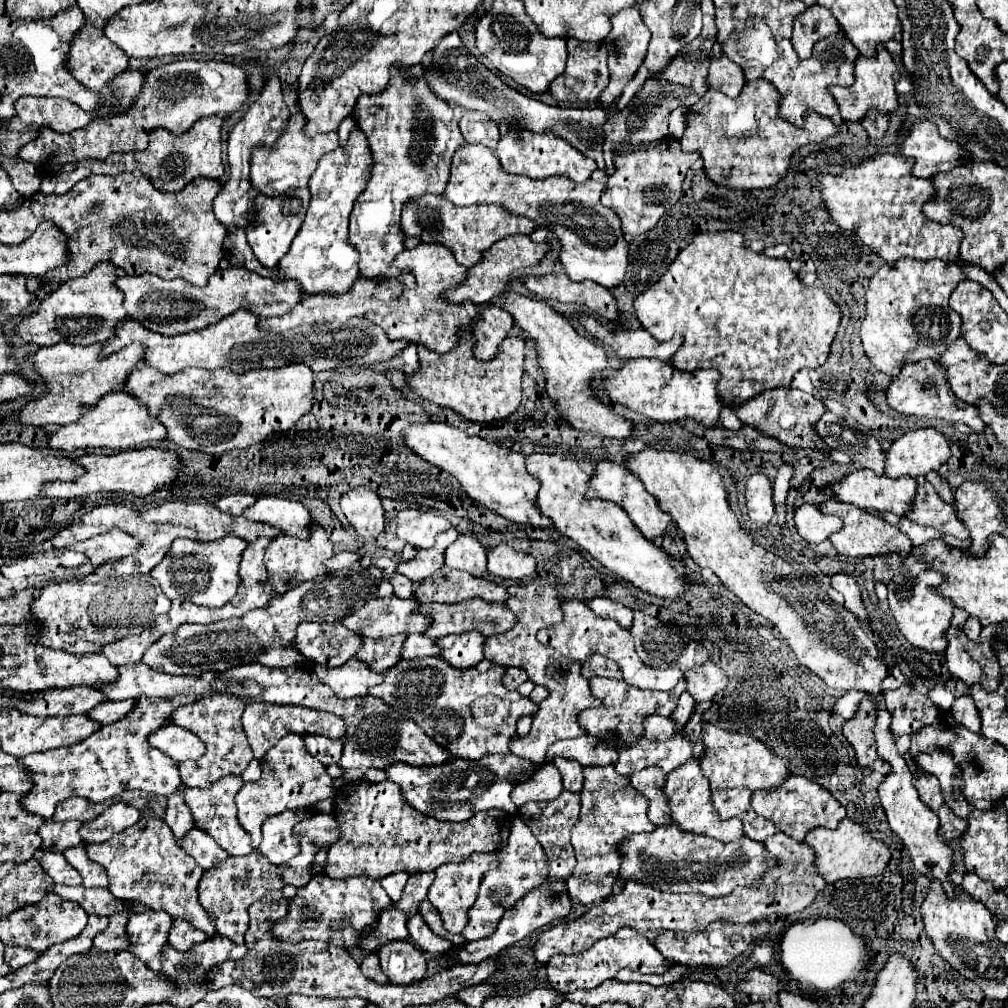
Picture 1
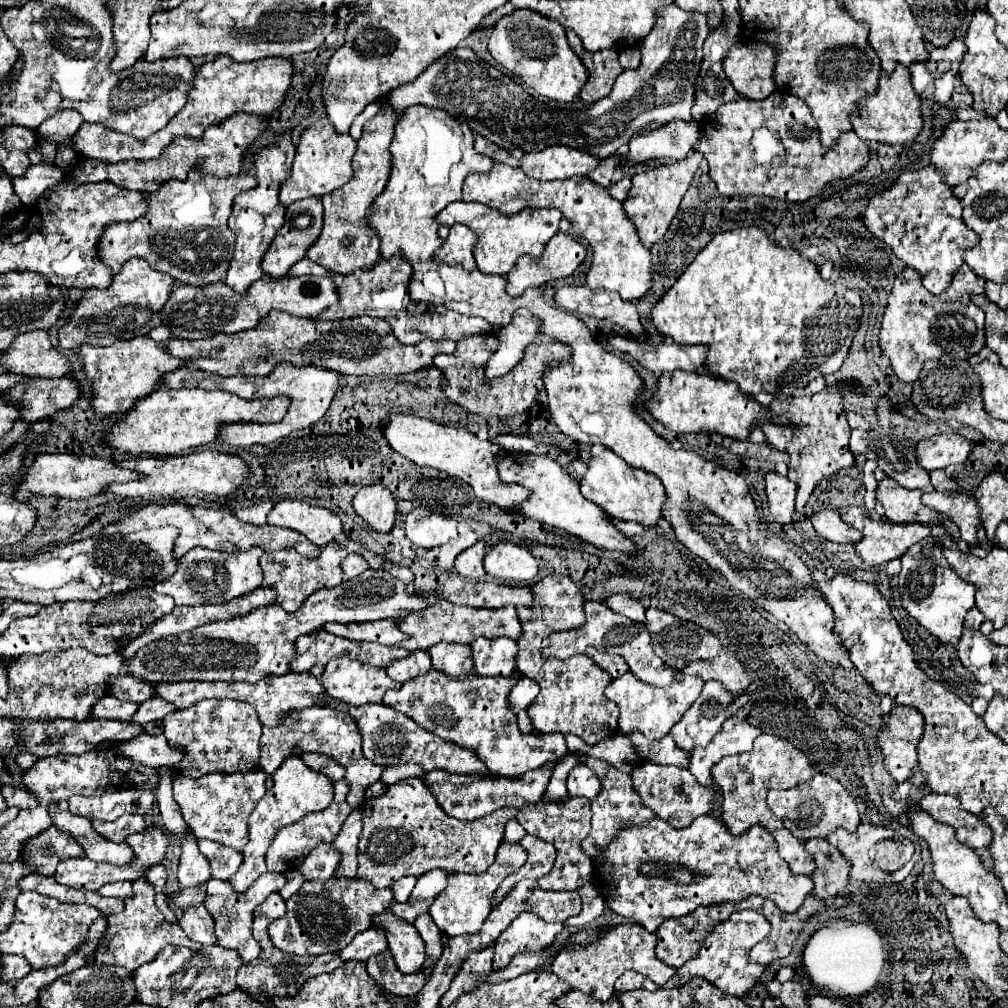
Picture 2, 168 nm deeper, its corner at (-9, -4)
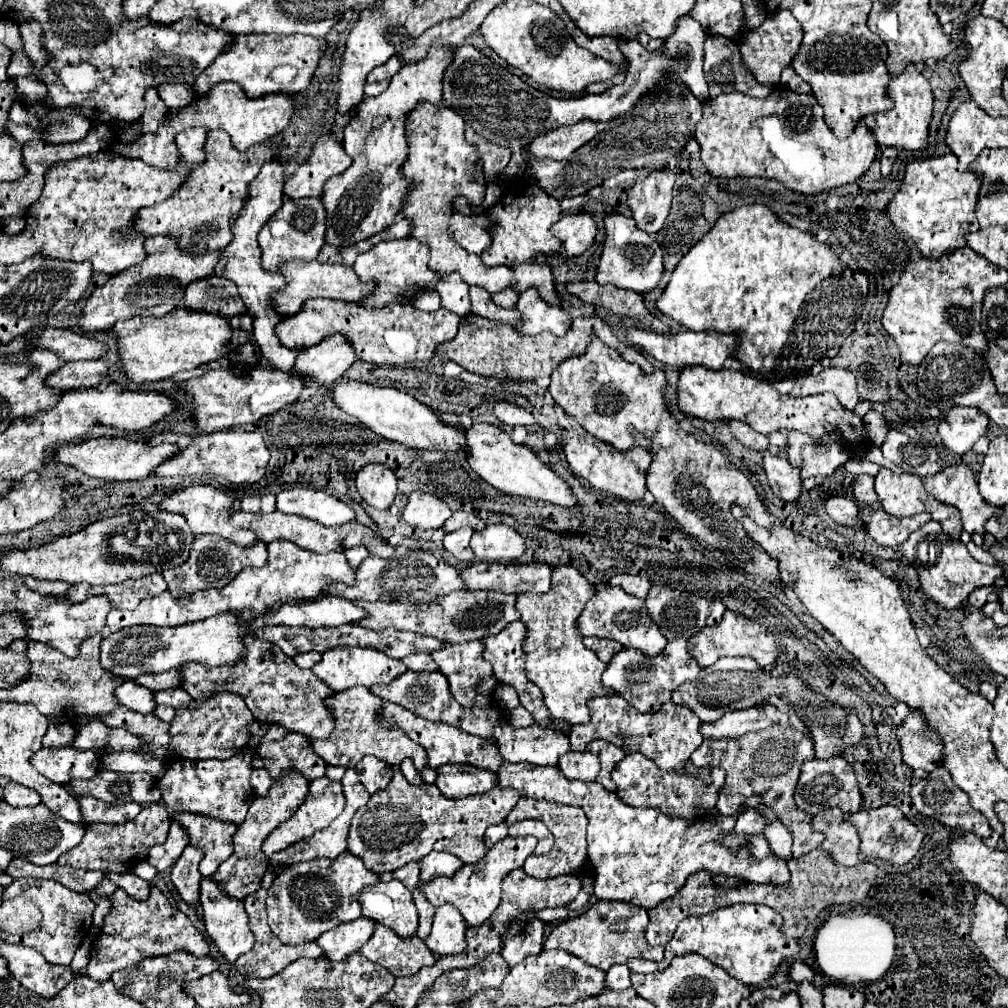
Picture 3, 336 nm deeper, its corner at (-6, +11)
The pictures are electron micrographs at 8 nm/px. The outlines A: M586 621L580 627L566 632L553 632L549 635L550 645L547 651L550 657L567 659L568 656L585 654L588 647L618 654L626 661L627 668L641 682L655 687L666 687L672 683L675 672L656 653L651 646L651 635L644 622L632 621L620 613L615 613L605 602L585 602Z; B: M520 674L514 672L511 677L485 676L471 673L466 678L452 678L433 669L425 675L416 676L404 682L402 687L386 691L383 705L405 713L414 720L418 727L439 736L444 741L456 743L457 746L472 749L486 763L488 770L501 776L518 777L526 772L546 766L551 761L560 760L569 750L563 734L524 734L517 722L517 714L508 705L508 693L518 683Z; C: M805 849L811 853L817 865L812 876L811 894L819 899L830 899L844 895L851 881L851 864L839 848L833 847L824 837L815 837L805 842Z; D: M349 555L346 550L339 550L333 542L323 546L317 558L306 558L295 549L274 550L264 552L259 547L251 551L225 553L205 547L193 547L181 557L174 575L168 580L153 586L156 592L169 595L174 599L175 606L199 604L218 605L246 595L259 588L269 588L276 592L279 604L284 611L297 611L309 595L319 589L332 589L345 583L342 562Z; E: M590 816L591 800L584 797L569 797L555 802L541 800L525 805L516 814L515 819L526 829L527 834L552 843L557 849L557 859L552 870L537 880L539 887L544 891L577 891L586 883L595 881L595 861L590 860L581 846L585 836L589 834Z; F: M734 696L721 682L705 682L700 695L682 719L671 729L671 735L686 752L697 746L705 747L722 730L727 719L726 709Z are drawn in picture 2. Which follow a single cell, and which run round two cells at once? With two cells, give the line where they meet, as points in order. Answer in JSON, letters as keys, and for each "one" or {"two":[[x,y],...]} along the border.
{"A":"one","B":"one","C":"one","D":{"two":[[264,552],[258,562],[262,570],[261,587]]},"E":"one","F":"one"}

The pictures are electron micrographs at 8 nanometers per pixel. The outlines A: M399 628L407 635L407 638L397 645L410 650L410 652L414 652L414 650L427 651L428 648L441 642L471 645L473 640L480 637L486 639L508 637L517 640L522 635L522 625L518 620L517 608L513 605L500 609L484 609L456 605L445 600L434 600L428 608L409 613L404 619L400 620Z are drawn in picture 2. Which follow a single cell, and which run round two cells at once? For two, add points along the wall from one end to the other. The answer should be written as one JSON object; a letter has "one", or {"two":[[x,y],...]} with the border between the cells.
{"A":"one"}

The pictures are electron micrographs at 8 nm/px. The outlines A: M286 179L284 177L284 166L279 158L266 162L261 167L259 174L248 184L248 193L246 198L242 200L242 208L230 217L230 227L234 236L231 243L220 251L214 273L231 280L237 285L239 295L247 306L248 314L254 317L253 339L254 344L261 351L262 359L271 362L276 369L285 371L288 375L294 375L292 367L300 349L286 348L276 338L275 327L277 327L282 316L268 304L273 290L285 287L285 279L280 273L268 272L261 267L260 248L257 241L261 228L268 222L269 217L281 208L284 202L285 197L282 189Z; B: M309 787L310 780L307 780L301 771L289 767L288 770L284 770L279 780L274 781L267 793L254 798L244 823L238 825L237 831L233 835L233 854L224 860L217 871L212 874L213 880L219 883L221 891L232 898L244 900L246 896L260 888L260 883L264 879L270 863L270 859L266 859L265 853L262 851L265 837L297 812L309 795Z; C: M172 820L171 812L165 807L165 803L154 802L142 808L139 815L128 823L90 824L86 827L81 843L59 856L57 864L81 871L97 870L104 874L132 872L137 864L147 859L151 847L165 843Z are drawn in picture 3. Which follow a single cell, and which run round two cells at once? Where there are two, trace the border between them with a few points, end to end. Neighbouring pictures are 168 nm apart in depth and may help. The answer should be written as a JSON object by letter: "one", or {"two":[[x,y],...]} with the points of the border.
{"A":"one","B":"one","C":"one"}

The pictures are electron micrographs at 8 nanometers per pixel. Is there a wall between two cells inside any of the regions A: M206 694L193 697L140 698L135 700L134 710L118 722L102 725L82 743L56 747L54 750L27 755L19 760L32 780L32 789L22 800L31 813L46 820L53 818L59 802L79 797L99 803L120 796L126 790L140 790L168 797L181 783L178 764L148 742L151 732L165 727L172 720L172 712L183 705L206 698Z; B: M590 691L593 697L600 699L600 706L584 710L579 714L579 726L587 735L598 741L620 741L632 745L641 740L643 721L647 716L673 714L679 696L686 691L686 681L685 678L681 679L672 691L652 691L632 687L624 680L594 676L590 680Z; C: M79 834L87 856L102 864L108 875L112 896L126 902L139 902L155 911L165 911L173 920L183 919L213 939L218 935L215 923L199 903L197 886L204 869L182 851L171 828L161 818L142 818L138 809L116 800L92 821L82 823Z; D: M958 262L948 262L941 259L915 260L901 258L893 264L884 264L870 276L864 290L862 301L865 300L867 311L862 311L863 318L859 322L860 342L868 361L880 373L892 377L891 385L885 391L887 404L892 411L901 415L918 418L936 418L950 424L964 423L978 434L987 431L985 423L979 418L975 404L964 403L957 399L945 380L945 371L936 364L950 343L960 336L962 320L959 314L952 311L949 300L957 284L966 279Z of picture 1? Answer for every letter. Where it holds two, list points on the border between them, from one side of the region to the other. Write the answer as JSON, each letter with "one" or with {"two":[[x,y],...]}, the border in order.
{"A":"one","B":"one","C":{"two":[[140,816],[136,822],[112,834],[105,840],[85,844]]},"D":{"two":[[935,361],[931,358],[925,358],[907,363],[892,378]]}}

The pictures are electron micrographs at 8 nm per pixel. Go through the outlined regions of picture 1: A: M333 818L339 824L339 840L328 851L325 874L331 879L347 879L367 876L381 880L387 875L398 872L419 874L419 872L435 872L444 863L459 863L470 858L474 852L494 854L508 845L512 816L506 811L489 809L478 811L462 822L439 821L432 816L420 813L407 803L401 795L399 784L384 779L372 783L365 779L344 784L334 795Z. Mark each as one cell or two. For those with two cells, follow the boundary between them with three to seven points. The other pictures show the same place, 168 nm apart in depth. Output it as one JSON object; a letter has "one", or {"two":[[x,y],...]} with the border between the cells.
{"A":"one"}

